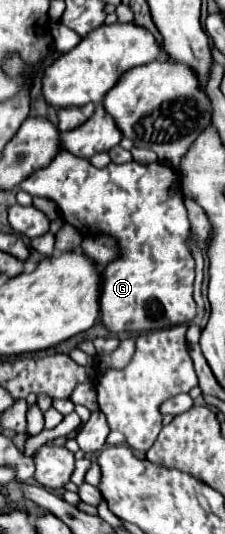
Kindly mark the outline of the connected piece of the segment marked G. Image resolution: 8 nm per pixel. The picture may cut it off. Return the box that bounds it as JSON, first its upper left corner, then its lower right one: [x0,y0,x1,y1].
[21,152,195,332]

